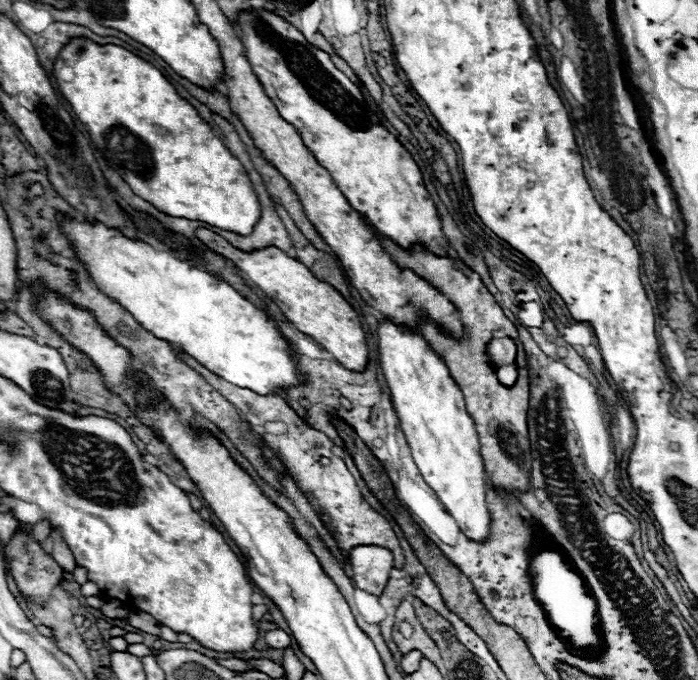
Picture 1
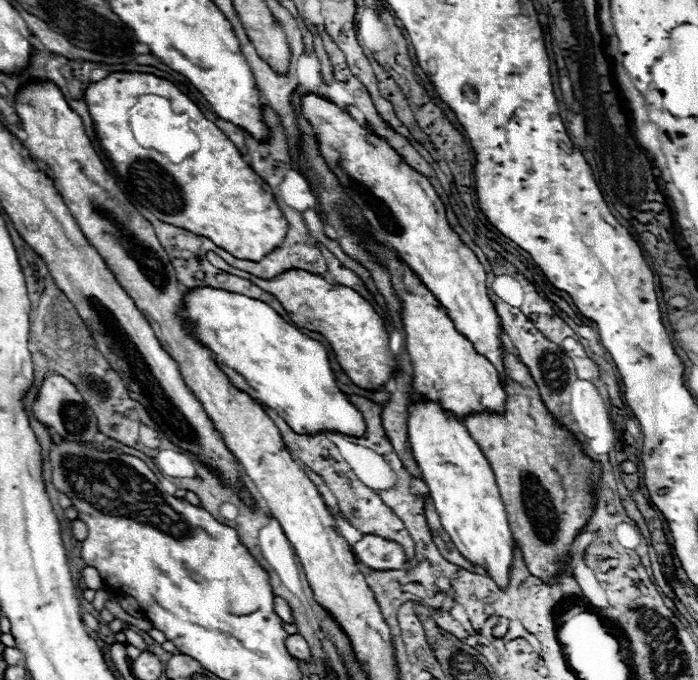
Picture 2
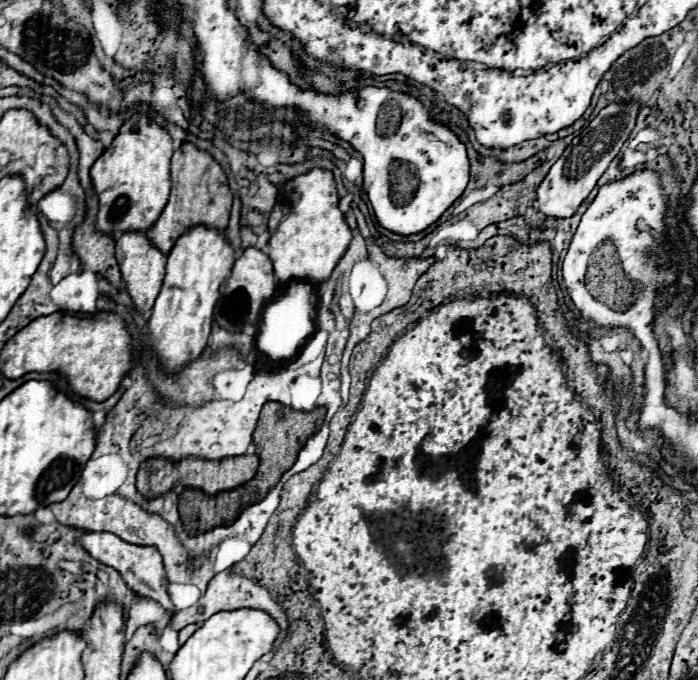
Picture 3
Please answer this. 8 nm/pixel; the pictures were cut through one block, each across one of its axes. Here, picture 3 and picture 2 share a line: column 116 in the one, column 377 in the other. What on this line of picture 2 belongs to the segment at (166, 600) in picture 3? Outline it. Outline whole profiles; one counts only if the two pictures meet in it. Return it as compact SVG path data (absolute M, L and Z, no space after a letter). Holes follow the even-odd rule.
M366 534L352 546L354 556L372 570L402 570L406 556L400 544L384 540L380 536Z

